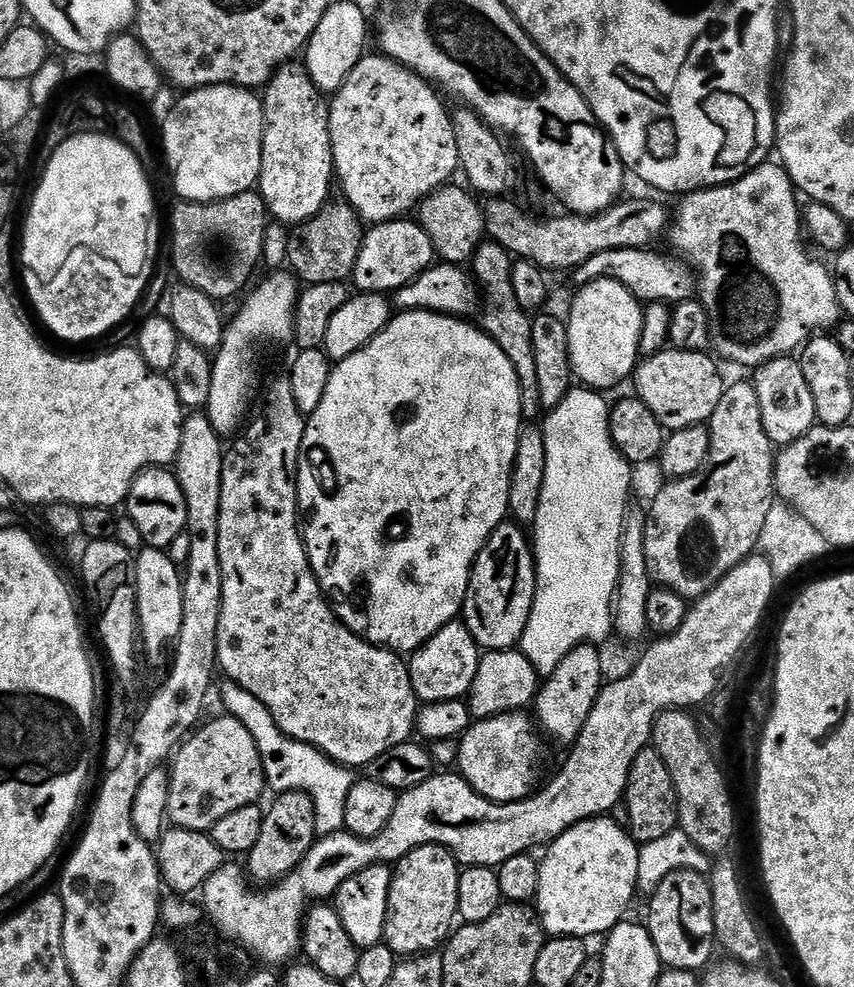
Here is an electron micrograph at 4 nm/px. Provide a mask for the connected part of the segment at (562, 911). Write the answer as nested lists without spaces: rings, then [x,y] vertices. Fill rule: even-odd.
[[[607,815],[597,816],[595,820],[583,820],[578,822],[573,828],[567,828],[566,831],[560,835],[556,840],[551,841],[547,845],[544,860],[540,864],[540,881],[538,882],[538,890],[536,891],[536,899],[534,901],[535,907],[540,914],[540,920],[544,923],[544,931],[549,937],[555,938],[558,936],[578,936],[581,938],[589,938],[588,936],[596,936],[607,934],[625,919],[624,911],[632,904],[632,899],[638,895],[638,864],[640,849],[635,840],[632,839],[627,827],[616,823],[615,820],[609,818]]]

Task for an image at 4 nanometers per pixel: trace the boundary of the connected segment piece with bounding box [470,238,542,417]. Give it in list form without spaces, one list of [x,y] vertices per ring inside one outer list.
[[[485,239],[472,256],[470,272],[476,283],[480,285],[483,299],[486,301],[486,307],[482,312],[484,333],[494,342],[498,342],[498,346],[502,346],[502,354],[506,354],[506,358],[510,358],[514,370],[518,374],[521,413],[525,417],[541,415],[542,409],[538,394],[538,366],[534,363],[533,317],[524,311],[514,294],[510,253],[495,240]]]

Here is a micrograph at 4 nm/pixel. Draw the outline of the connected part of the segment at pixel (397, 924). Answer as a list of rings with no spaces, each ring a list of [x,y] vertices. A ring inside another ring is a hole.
[[[440,844],[418,846],[410,850],[410,854],[395,861],[383,943],[397,957],[412,958],[417,954],[428,954],[447,941],[458,920],[456,907],[461,871],[461,865],[453,856],[452,849]]]

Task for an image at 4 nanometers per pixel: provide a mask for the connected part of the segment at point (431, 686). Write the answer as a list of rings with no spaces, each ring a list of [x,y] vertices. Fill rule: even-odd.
[[[453,622],[442,626],[421,648],[411,653],[407,661],[408,673],[412,679],[412,691],[417,701],[424,704],[445,704],[448,700],[467,697],[472,690],[474,674],[478,666],[482,649],[472,637],[472,631],[463,622]]]

